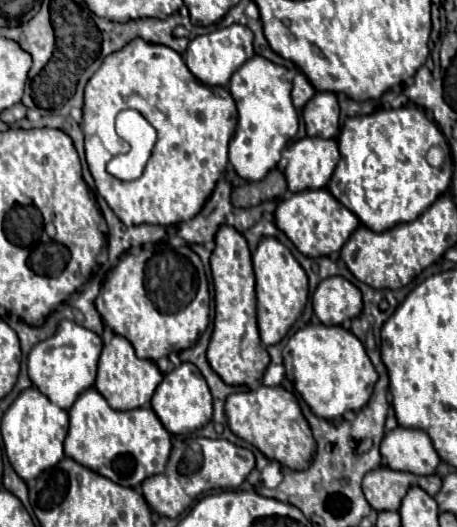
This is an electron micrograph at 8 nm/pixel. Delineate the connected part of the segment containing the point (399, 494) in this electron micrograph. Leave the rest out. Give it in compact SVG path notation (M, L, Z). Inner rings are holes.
M379 467L375 471L369 471L363 479L365 499L375 511L397 511L411 487L421 487L431 497L435 497L441 489L441 477L435 473L421 477L413 473Z

